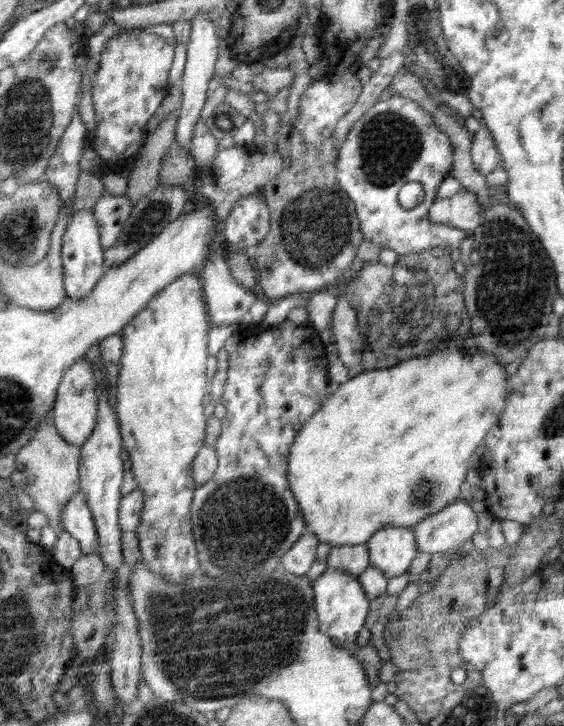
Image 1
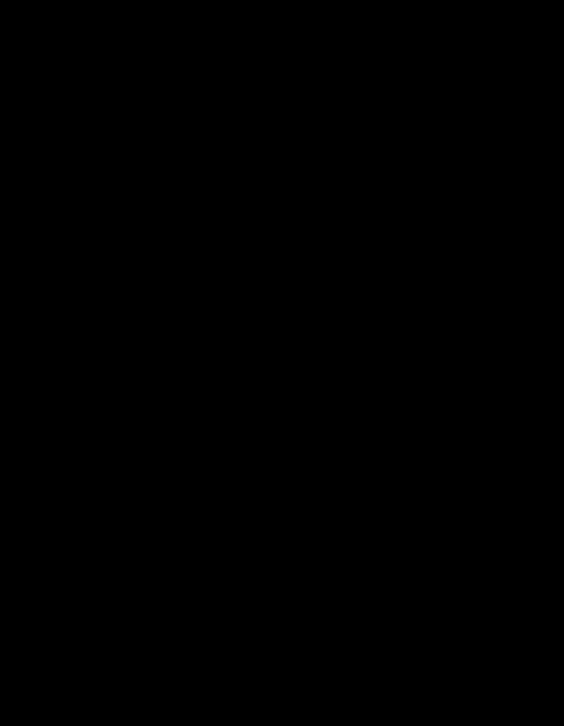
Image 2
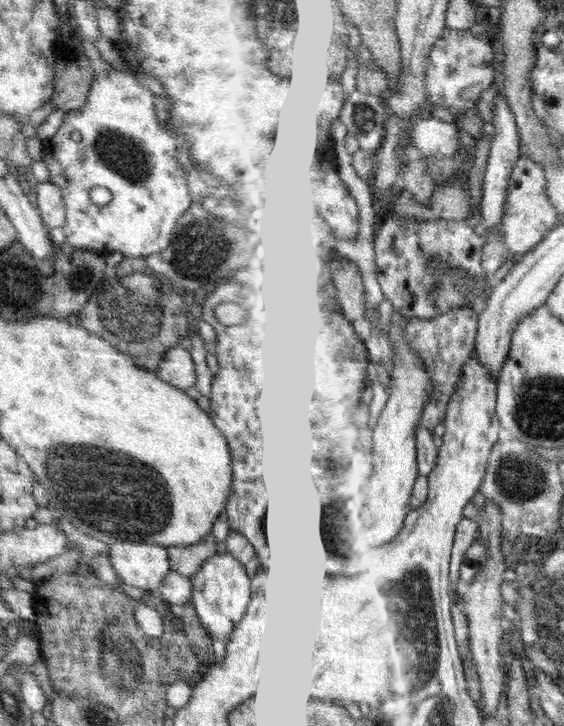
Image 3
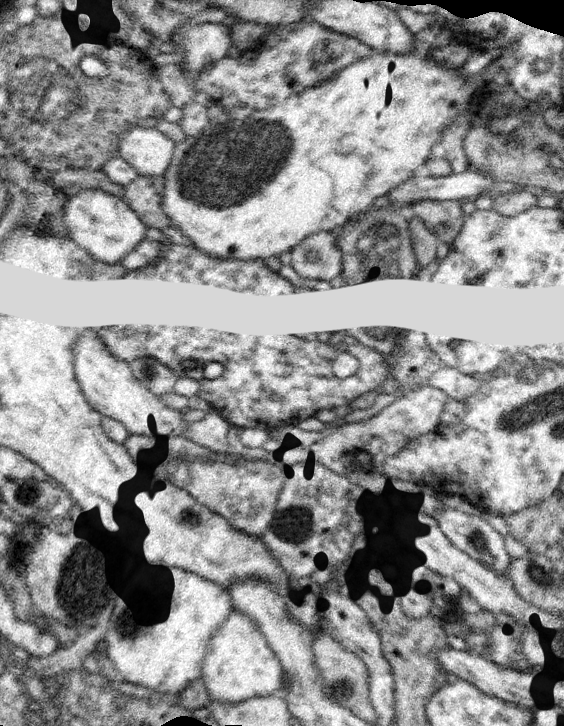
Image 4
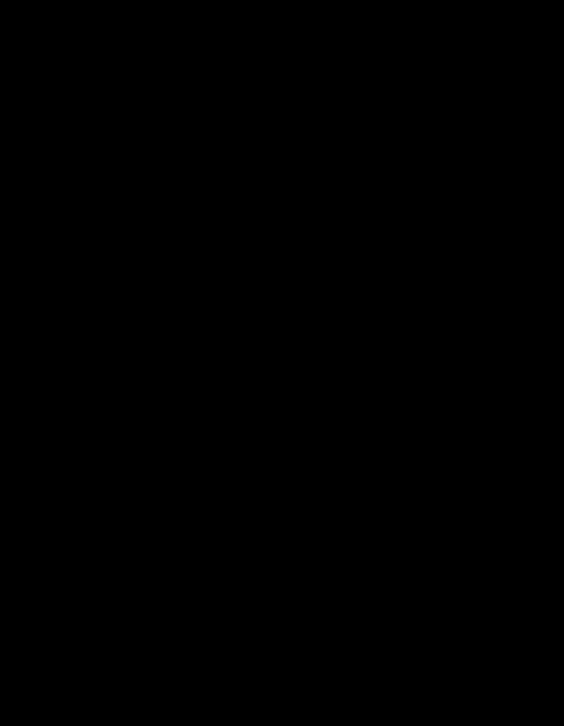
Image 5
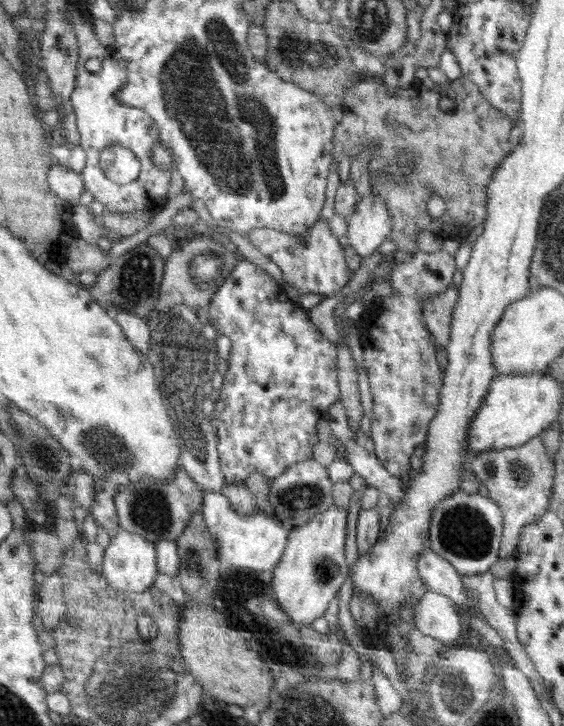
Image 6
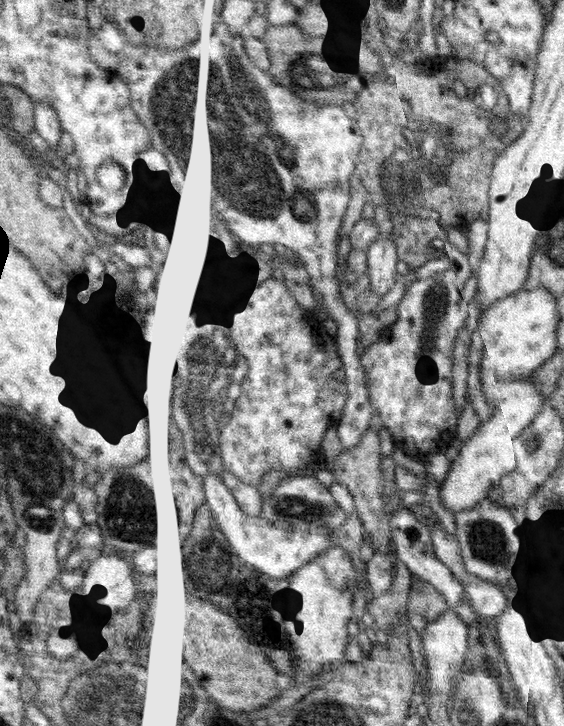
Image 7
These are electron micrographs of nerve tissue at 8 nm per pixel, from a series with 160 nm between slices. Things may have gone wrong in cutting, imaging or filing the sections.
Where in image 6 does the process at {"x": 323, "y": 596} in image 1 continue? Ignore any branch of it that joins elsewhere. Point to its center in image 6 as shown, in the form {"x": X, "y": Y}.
{"x": 257, "y": 541}

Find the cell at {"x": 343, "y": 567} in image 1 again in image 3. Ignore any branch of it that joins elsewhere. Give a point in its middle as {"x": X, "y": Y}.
{"x": 187, "y": 560}

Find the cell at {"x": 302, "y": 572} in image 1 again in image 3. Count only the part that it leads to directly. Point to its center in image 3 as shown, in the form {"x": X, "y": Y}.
{"x": 238, "y": 545}

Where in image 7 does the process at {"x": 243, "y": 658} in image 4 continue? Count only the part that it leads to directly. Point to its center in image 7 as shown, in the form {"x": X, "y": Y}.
{"x": 514, "y": 337}

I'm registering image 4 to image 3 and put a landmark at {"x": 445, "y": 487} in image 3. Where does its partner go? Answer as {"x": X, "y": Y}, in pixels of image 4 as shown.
{"x": 104, "y": 478}

